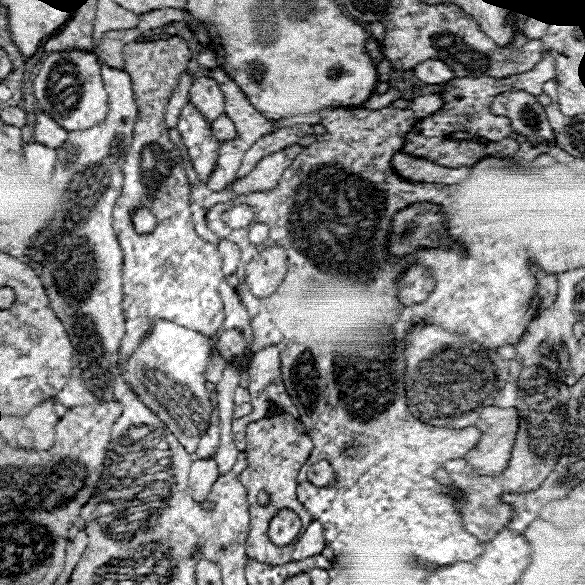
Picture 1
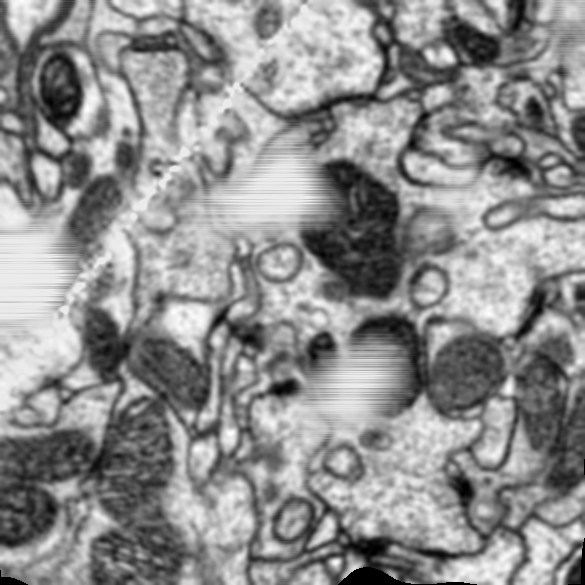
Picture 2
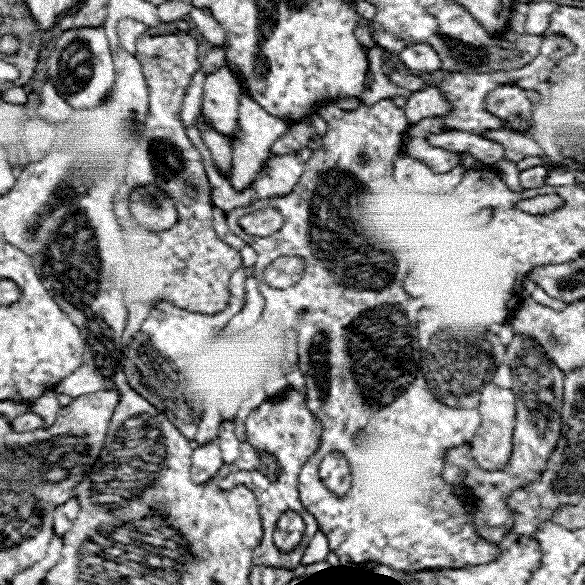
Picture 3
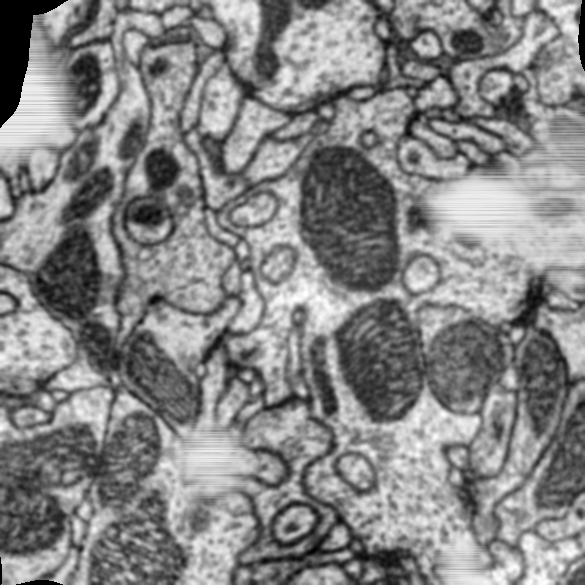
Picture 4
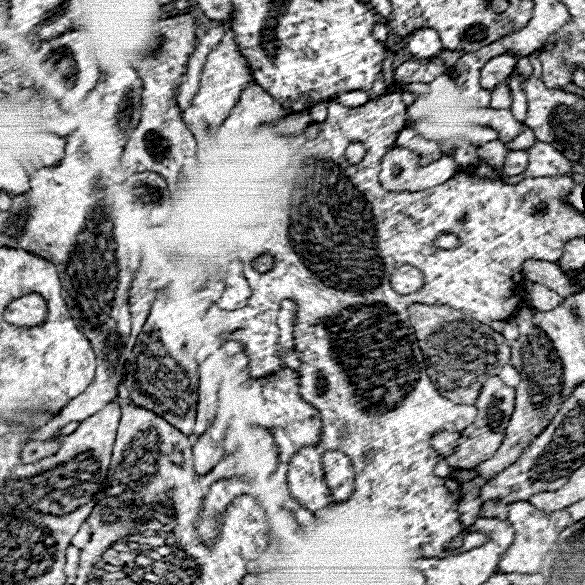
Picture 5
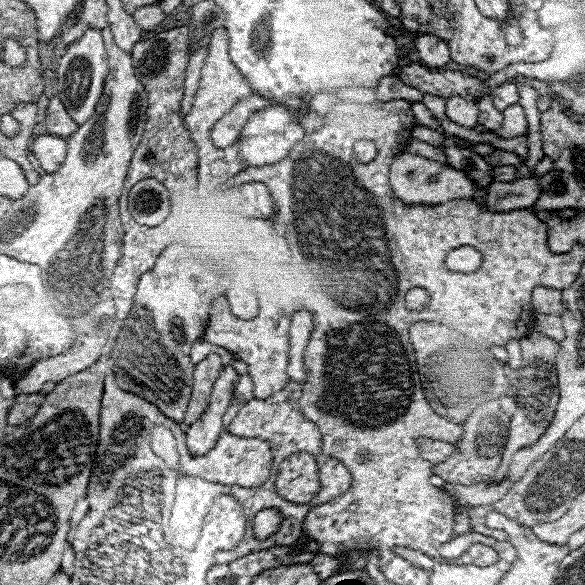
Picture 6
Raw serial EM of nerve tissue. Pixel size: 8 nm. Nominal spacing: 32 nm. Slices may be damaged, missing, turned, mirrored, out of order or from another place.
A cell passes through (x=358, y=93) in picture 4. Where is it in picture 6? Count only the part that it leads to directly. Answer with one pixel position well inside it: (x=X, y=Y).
(x=358, y=95)

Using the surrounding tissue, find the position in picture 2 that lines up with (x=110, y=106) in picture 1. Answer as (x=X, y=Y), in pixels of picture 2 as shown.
(x=111, y=115)

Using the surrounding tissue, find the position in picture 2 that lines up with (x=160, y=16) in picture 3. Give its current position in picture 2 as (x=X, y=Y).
(x=146, y=30)

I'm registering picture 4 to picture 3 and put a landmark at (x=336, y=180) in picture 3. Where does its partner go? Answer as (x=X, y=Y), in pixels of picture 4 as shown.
(x=336, y=159)

